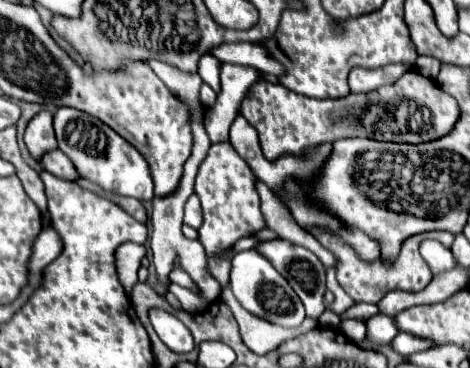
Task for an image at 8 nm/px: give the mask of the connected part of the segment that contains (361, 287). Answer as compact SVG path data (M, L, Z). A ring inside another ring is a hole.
M312 229L312 235L336 257L336 279L342 285L342 289L355 302L372 304L378 303L392 289L402 289L402 291L420 291L420 289L424 289L430 283L432 273L428 273L428 265L426 265L426 261L418 253L420 241L432 237L432 239L440 241L445 247L450 248L454 240L454 235L447 231L428 231L426 233L412 235L412 237L408 237L404 241L402 253L396 259L396 263L394 265L382 265L380 261L374 261L374 263L360 261L356 257L356 253L348 245L344 245L344 241L338 241L338 237L332 237L330 233L324 233L322 229Z

